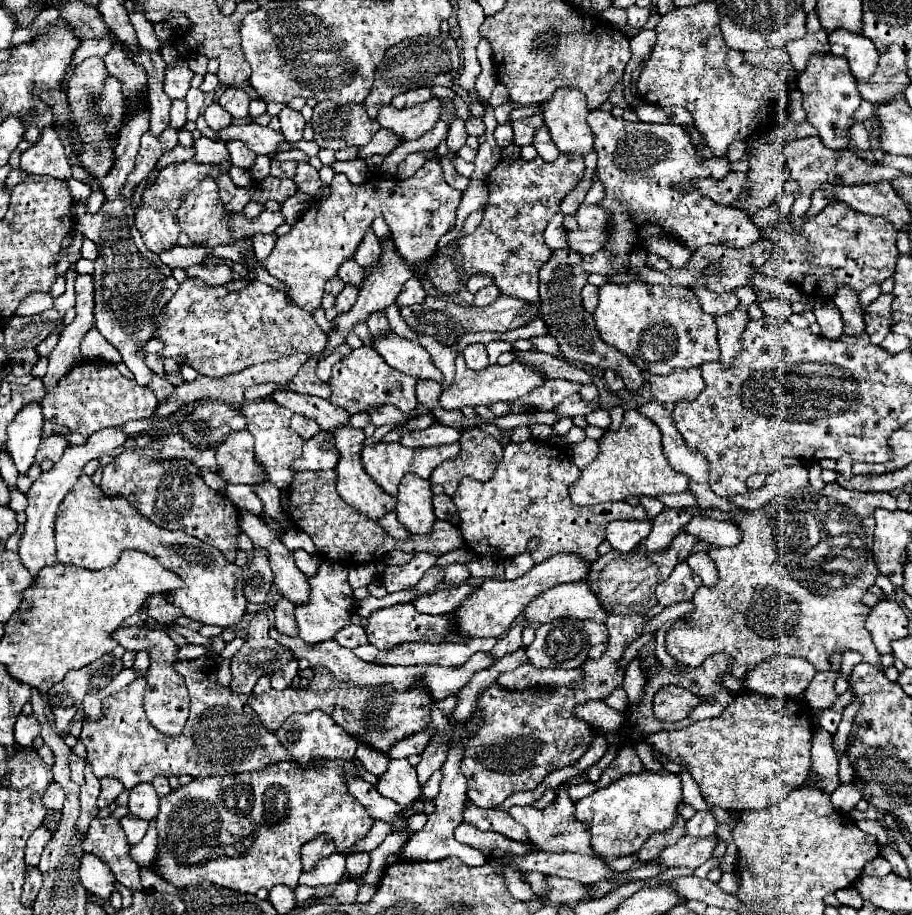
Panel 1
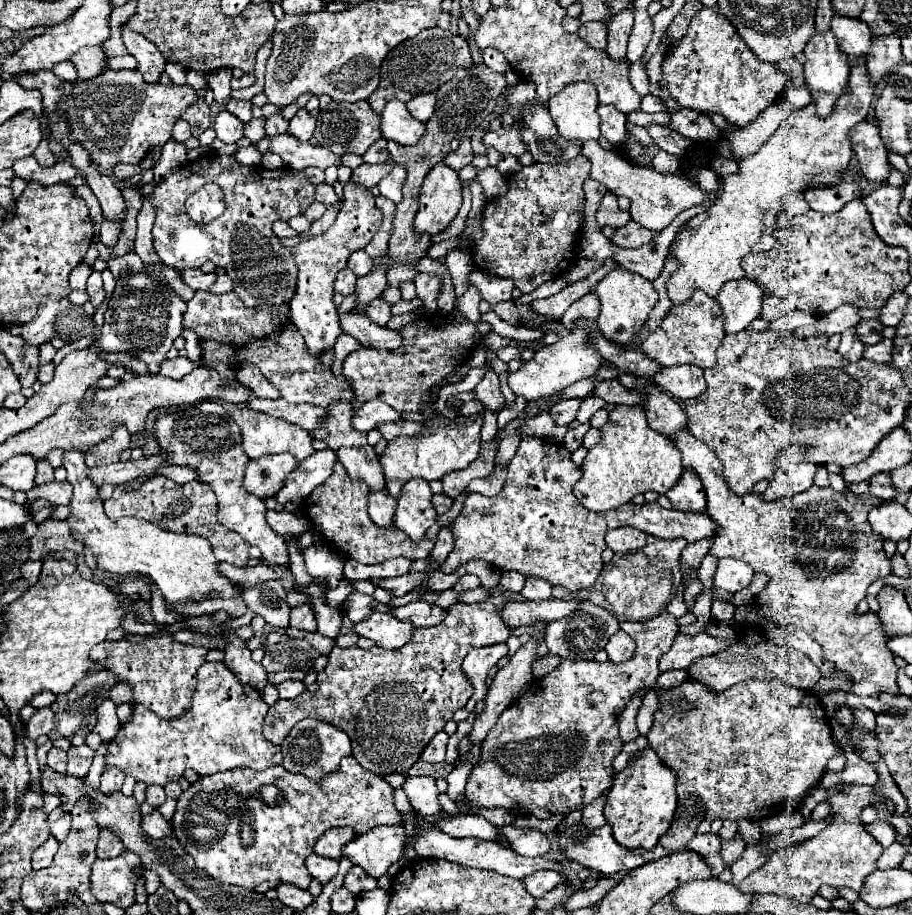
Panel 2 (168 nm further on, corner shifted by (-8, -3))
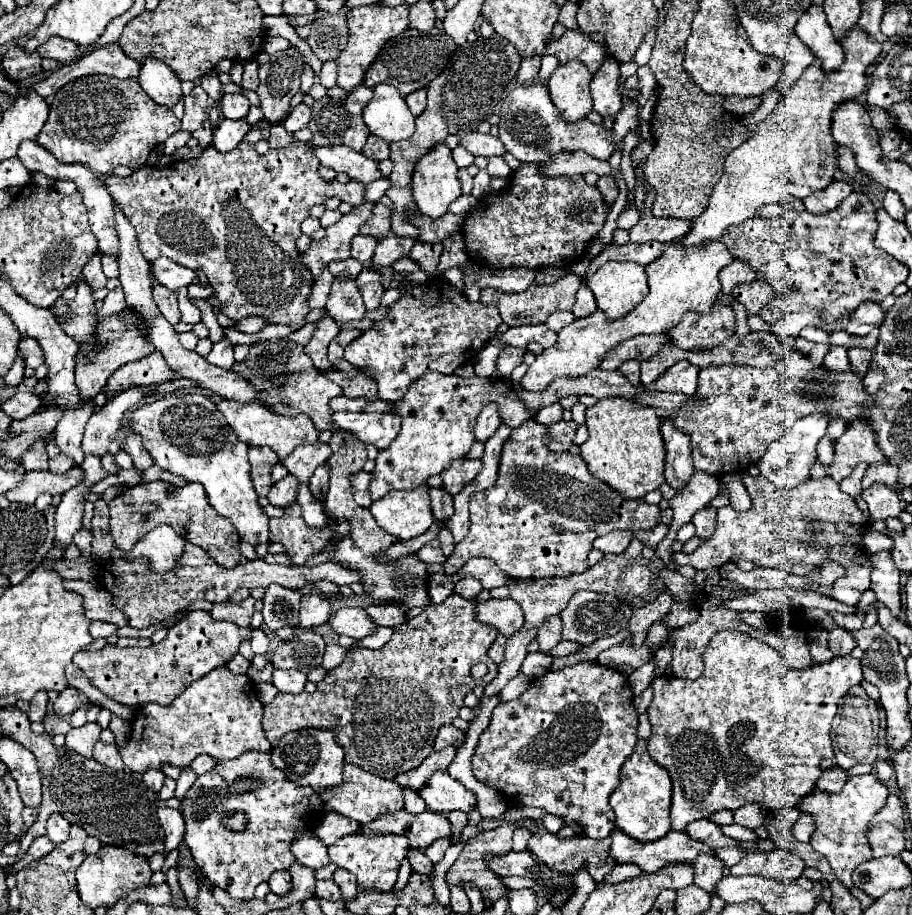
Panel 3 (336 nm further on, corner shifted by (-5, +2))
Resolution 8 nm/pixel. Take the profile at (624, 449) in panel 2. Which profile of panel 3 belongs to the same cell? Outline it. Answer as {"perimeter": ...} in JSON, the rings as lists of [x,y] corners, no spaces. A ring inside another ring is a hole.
{"perimeter":[[[605,398],[599,400],[593,408],[587,408],[587,428],[589,428],[589,438],[581,446],[581,458],[587,462],[589,472],[601,482],[609,484],[609,488],[617,490],[621,496],[633,500],[633,498],[643,498],[647,492],[657,490],[665,482],[665,444],[661,440],[661,418],[653,408],[641,408],[633,400],[627,398]]]}

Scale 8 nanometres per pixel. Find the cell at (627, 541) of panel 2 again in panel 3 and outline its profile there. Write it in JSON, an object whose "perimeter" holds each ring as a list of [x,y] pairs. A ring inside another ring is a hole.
{"perimeter":[[[609,532],[593,542],[593,548],[601,550],[603,554],[621,554],[629,542],[633,540],[633,532]]]}

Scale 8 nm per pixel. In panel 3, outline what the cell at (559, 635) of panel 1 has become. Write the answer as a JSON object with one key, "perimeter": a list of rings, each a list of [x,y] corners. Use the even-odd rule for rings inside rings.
{"perimeter":[[[581,590],[581,592],[573,594],[569,606],[559,616],[563,620],[563,630],[561,630],[563,640],[573,640],[573,642],[579,642],[583,646],[589,646],[599,638],[615,636],[617,632],[621,632],[631,618],[631,608],[629,608],[629,604],[621,602],[615,596],[597,594],[591,590]]]}

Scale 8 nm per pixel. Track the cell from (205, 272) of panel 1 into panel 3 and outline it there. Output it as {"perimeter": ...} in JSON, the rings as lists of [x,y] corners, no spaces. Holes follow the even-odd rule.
{"perimeter":[[[169,258],[153,260],[153,274],[169,290],[177,290],[177,288],[189,286],[193,282],[193,278],[197,276],[191,268],[181,268],[179,264],[171,262]]]}

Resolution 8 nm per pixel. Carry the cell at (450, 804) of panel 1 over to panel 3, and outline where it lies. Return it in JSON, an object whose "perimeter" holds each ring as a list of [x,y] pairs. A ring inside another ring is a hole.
{"perimeter":[[[554,615],[537,628],[535,640],[539,642],[539,652],[549,652],[557,642],[561,642],[562,620],[559,615]]]}

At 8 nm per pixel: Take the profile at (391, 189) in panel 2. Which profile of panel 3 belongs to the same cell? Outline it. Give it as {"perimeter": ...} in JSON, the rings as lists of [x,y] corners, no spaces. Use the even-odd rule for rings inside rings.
{"perimeter":[[[385,178],[385,180],[373,180],[373,184],[367,186],[365,190],[365,198],[367,202],[379,202],[381,196],[391,188],[391,178]]]}

